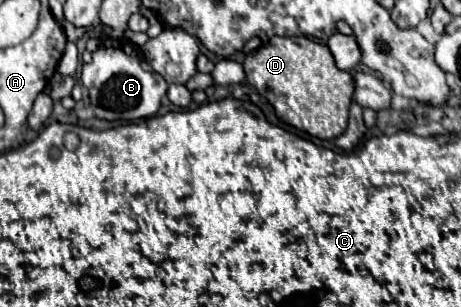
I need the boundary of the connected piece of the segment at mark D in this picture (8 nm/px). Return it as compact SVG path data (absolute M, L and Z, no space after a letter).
M282 37L282 39L274 39L274 43L268 43L252 53L246 55L244 59L244 73L248 83L270 101L270 105L274 107L276 115L280 121L284 121L286 125L292 125L312 137L318 139L334 139L340 133L344 133L346 123L348 123L348 107L352 103L352 73L348 71L340 71L334 65L332 53L324 43L312 41L308 37Z

